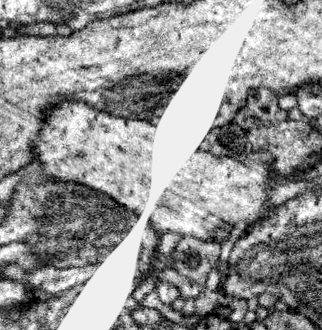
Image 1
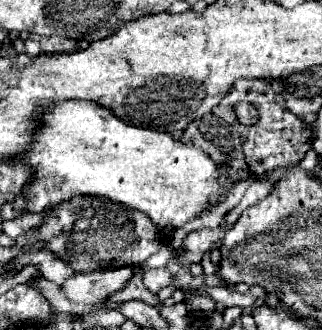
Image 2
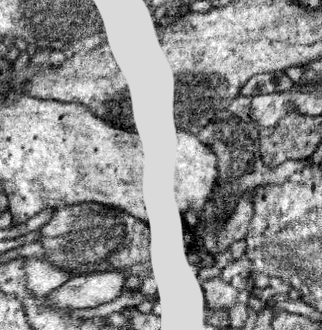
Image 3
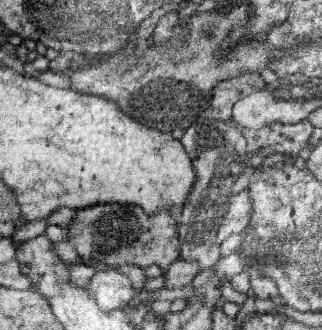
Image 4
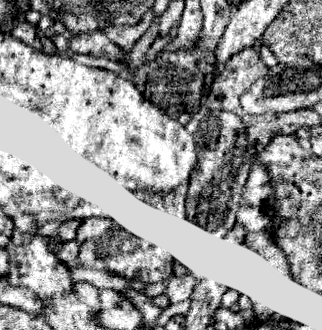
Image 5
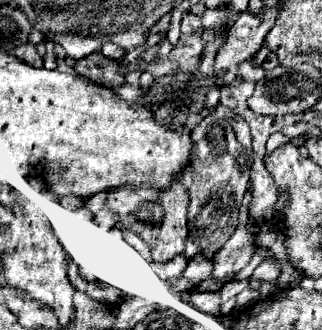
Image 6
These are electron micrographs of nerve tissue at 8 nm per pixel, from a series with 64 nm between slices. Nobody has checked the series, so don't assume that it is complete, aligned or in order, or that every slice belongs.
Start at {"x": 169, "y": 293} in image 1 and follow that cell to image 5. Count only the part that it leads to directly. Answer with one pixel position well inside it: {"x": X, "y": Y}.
{"x": 181, "y": 289}

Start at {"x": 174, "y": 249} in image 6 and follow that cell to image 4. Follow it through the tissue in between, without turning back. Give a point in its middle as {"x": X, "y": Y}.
{"x": 119, "y": 236}

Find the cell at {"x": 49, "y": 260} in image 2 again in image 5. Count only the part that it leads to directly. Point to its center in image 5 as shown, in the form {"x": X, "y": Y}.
{"x": 88, "y": 294}

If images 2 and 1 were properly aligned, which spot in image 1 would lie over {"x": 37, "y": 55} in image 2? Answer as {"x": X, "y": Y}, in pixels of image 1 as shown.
{"x": 22, "y": 46}

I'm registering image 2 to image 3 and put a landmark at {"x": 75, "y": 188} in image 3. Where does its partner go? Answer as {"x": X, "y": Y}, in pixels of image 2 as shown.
{"x": 88, "y": 185}

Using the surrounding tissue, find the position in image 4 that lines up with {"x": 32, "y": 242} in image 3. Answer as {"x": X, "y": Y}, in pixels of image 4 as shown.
{"x": 49, "y": 238}

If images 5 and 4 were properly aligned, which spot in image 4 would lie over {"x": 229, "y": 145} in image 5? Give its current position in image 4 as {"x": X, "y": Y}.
{"x": 223, "y": 158}

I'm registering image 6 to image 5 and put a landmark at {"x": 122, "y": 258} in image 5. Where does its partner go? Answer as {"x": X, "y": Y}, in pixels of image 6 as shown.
{"x": 141, "y": 230}

